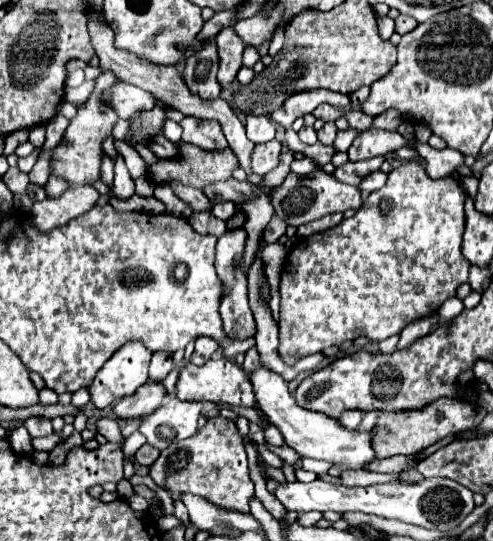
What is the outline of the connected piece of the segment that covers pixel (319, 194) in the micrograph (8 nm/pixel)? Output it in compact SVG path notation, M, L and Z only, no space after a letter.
M316 170L316 172L310 172L306 176L296 176L290 172L288 178L284 180L284 184L278 190L274 190L272 204L274 204L276 214L286 224L300 226L300 224L308 224L312 220L318 220L326 214L346 212L348 208L358 210L362 206L362 198L360 198L360 190L356 186L342 184L342 182L334 180L334 176L326 174L324 170Z

